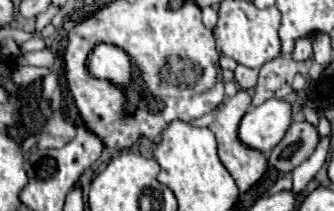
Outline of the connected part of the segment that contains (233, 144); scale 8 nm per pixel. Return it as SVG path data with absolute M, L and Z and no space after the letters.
M238 90L236 96L224 98L224 102L216 110L212 110L212 112L196 118L196 120L192 120L192 126L208 128L208 130L214 132L214 136L218 140L218 156L220 156L222 164L228 168L228 172L234 176L240 192L248 192L264 176L264 172L268 168L268 158L260 150L254 150L254 148L246 146L238 138L238 126L240 126L240 122L242 122L244 114L248 112L250 106L252 106L252 96L246 90Z

